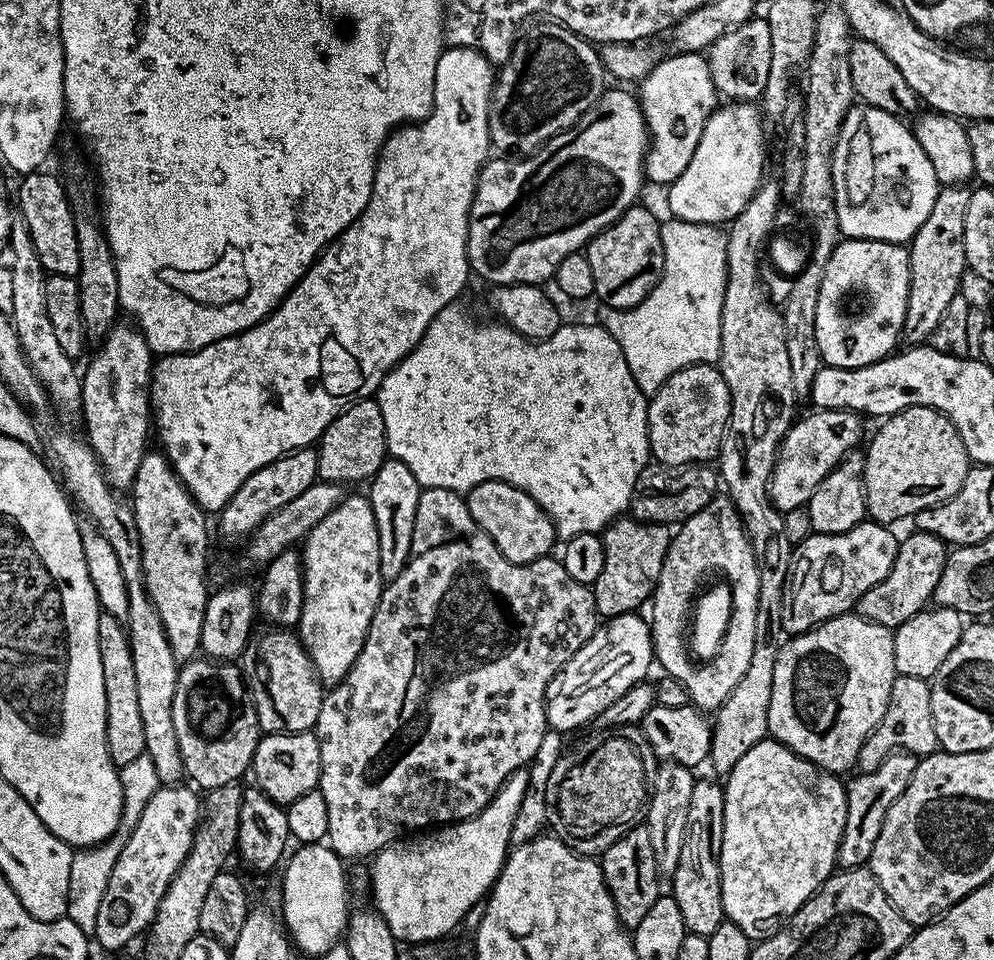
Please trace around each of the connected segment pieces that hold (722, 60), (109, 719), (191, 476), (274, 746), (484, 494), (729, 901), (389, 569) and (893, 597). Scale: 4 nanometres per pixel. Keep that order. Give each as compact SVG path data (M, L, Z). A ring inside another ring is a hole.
M753 18L742 22L742 26L726 30L722 38L714 38L706 50L706 59L710 78L725 101L759 101L766 90L766 78L770 78L770 26L767 19Z
M102 614L98 618L98 654L102 658L102 682L106 686L106 746L110 750L110 758L115 762L117 769L127 766L133 758L145 755L144 747L146 746L146 733L142 731L142 714L138 707L138 685L136 675L134 675L134 658L130 654L130 642L128 641L128 633L125 625L121 621L115 620L113 616Z
M445 47L438 58L438 66L434 74L434 102L432 112L422 121L409 122L390 133L380 148L380 157L376 160L376 173L372 183L370 202L366 202L366 210L340 236L337 236L312 263L312 267L304 273L279 305L252 328L239 332L237 336L227 336L205 348L183 354L164 354L155 361L152 369L150 385L150 403L154 413L154 432L160 435L162 451L172 463L172 469L188 488L190 495L200 503L205 513L216 514L226 502L262 466L274 462L287 452L297 448L315 445L320 435L327 430L333 418L340 415L345 408L358 400L371 397L384 376L400 359L410 354L420 344L422 334L428 331L430 322L448 304L457 303L461 298L460 291L470 277L468 266L468 215L472 199L476 193L476 183L480 177L480 169L484 167L490 156L488 139L488 111L492 101L494 83L494 65L488 61L483 52L477 48Z
M315 731L274 732L261 735L252 755L250 776L275 804L293 804L302 794L313 791L320 782L320 747Z
M483 480L466 494L468 509L478 522L478 526L498 546L498 550L506 559L515 564L529 564L541 560L553 550L552 543L558 540L556 528L552 525L551 518L522 490L510 486L507 482L497 480Z
M766 738L749 750L738 761L732 771L727 773L724 784L724 829L722 830L722 850L720 851L720 877L722 878L722 902L724 903L724 915L733 924L738 925L748 939L753 942L765 940L772 936L780 928L780 925L798 911L810 897L820 889L820 886L828 881L834 869L837 867L838 846L842 842L842 830L846 826L846 784L839 775L824 772L817 764L812 764L806 758L790 751L785 744Z
M388 458L372 475L366 495L374 510L378 526L378 566L381 581L398 578L410 558L410 542L414 538L414 514L418 514L418 498L422 491L418 478L402 462ZM369 487L369 488L368 488Z
M912 530L905 540L903 537L899 541L896 556L890 566L890 574L886 574L882 582L870 586L870 590L866 590L862 598L858 598L854 609L855 615L893 630L902 626L902 622L914 618L914 614L929 607L934 590L938 586L938 578L942 578L948 553L949 549L944 541L934 534Z

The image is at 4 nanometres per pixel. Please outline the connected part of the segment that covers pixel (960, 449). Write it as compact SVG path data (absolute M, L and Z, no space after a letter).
M914 406L907 408L901 412L895 412L894 415L887 417L883 421L884 424L872 436L872 441L869 442L868 448L864 452L864 507L867 515L875 520L878 524L895 525L895 520L904 520L914 518L922 510L934 508L937 504L943 504L945 500L949 500L954 494L958 494L958 490L962 486L962 482L966 482L966 474L970 467L970 461L966 454L966 446L962 446L962 438L958 434L958 430L950 422L950 418L946 418L938 410L927 408L926 406Z

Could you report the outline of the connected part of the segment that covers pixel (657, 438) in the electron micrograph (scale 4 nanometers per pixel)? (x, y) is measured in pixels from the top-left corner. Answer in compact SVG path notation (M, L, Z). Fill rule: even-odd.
M691 364L666 378L648 401L648 450L657 465L669 468L712 462L720 455L722 434L730 418L730 390L716 364Z

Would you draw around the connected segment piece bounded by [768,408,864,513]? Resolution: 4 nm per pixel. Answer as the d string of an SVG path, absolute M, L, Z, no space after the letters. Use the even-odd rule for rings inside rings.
M817 408L808 410L808 413L802 416L793 422L790 430L782 438L768 483L768 496L772 499L772 505L783 513L808 505L814 490L822 486L822 478L826 478L826 474L830 474L830 470L834 470L834 466L838 466L848 453L861 447L860 435L864 432L863 426L860 425L861 417L857 413L847 412L845 408Z

